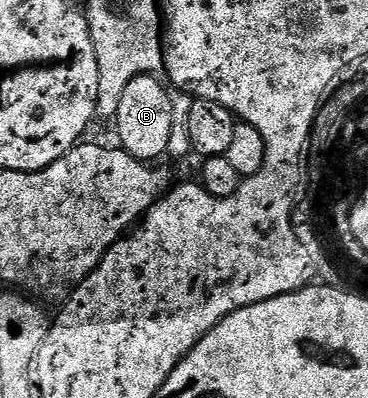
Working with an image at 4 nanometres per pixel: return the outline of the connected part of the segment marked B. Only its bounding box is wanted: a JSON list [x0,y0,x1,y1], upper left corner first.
[113,75,173,162]

